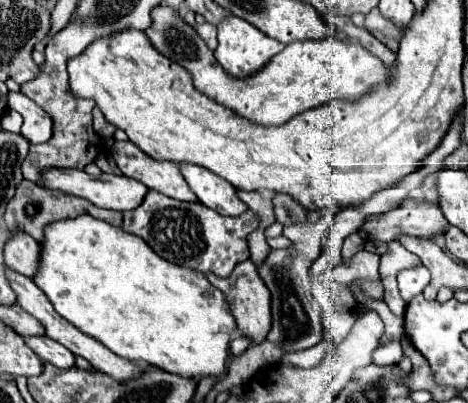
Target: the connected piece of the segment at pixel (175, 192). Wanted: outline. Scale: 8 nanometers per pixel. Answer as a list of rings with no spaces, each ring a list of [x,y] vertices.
[[[117,141],[113,147],[113,159],[123,175],[141,181],[149,189],[155,189],[177,201],[197,201],[183,175],[179,173],[179,165],[171,161],[155,161],[149,159],[141,149],[137,149],[131,141]]]

